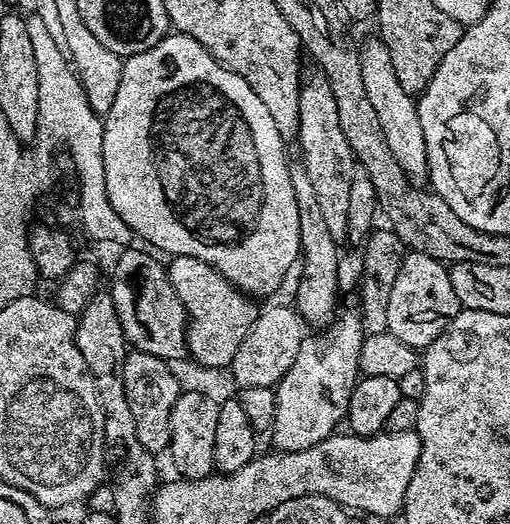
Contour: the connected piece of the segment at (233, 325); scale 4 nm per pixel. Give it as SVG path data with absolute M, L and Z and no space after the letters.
M190 255L172 257L166 268L170 283L188 313L188 351L191 360L208 369L231 366L234 351L238 351L242 339L246 339L250 327L254 327L257 302L235 289L221 273L214 271L214 267L202 263L202 259L194 259Z

